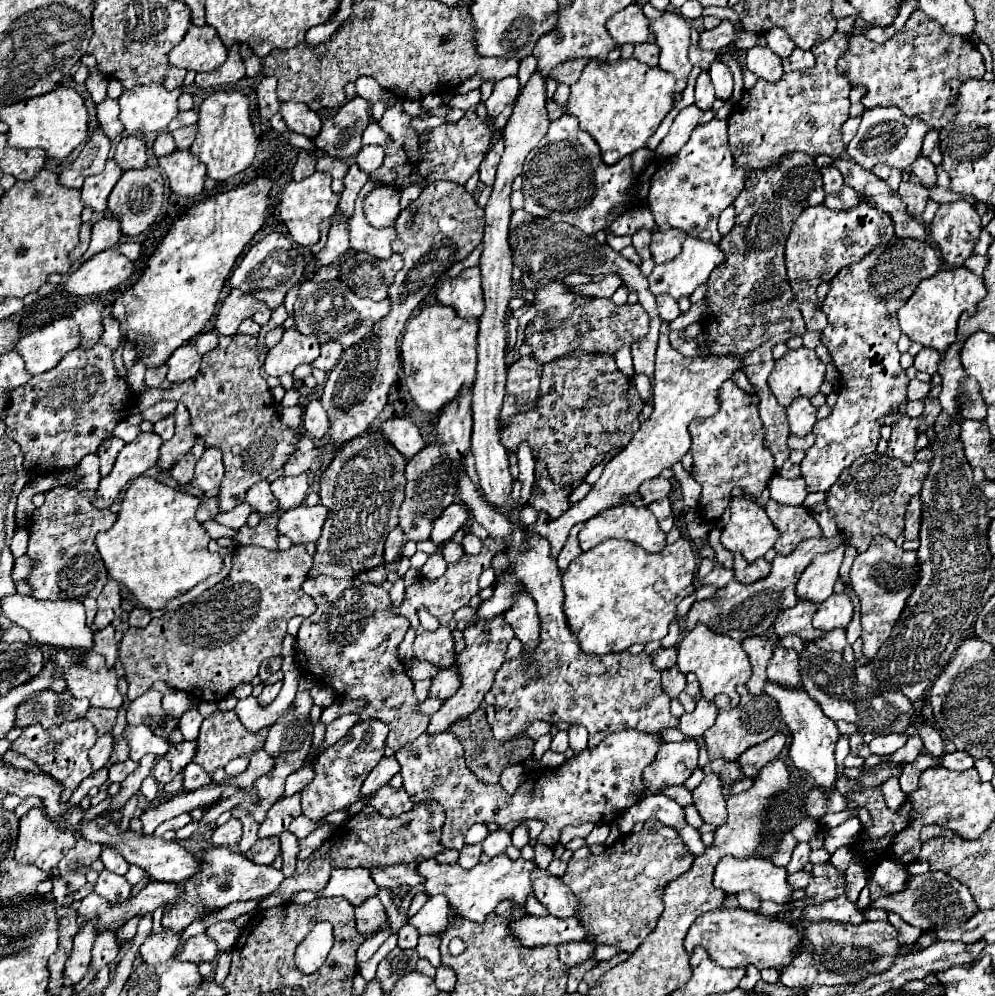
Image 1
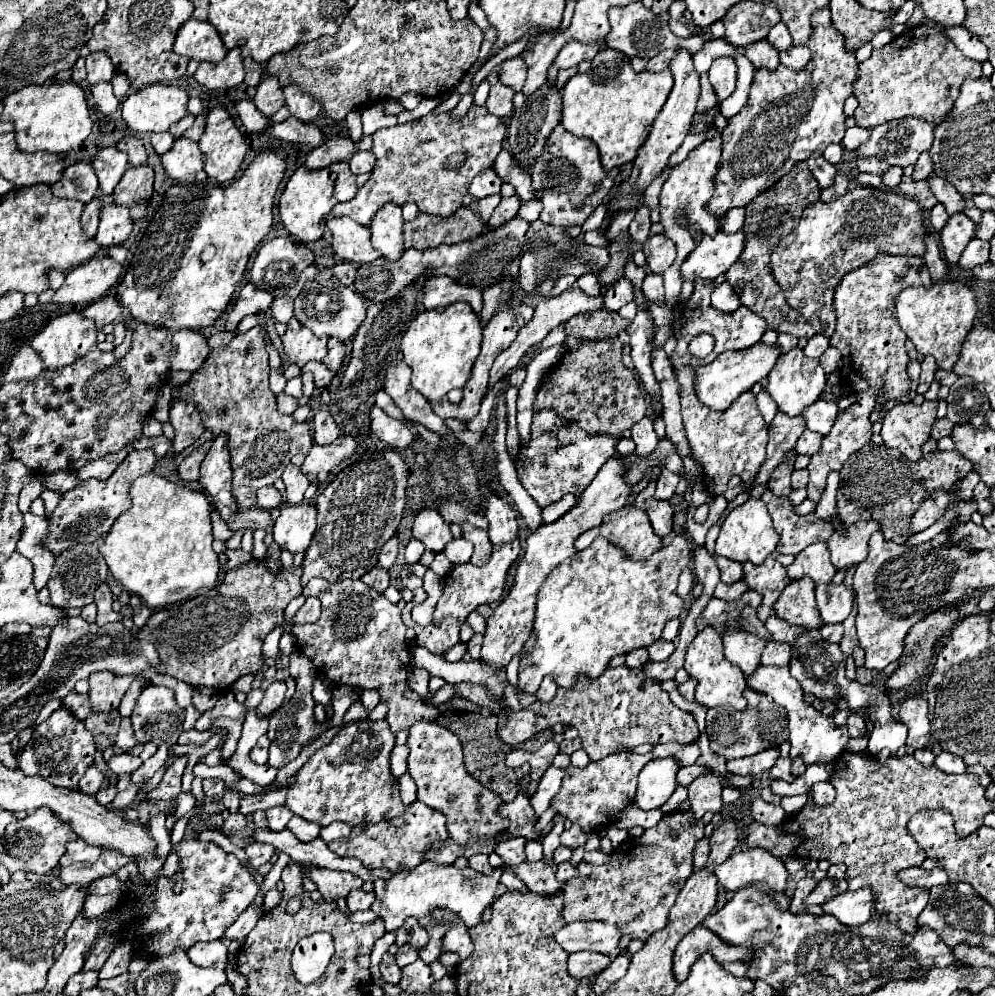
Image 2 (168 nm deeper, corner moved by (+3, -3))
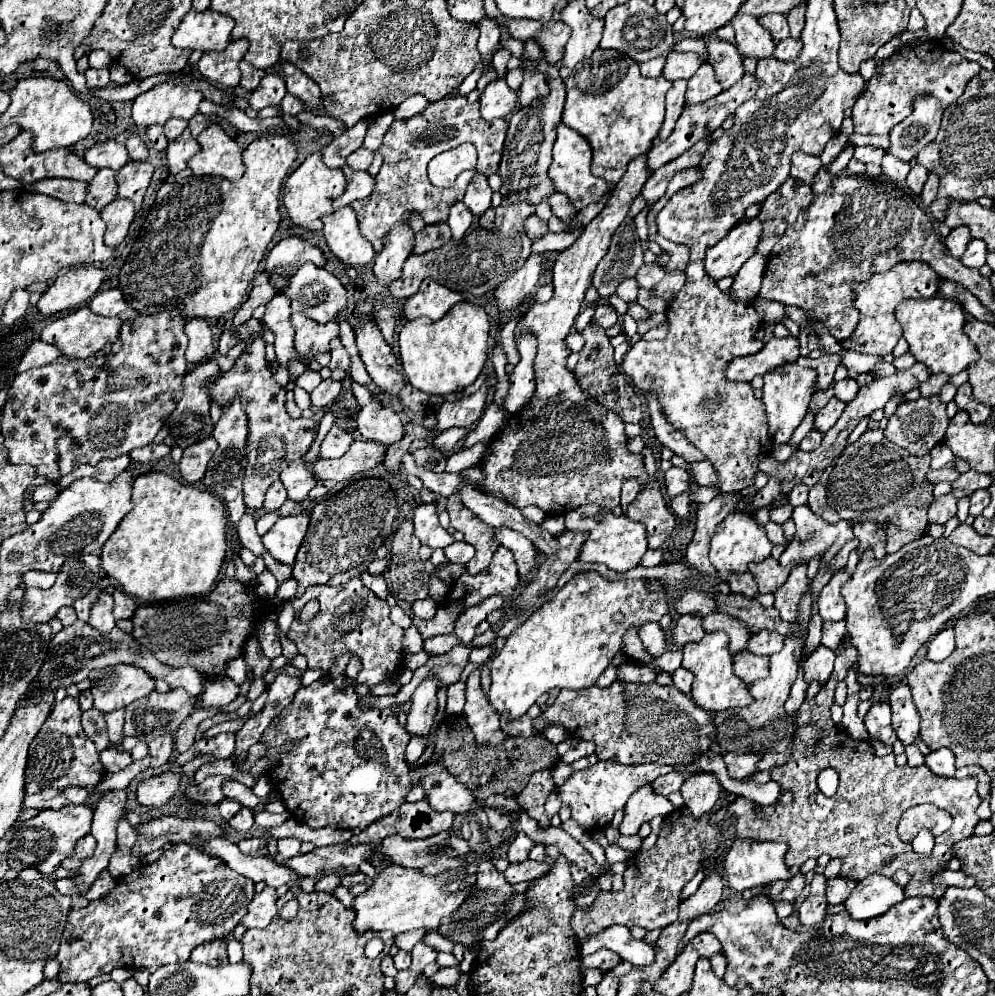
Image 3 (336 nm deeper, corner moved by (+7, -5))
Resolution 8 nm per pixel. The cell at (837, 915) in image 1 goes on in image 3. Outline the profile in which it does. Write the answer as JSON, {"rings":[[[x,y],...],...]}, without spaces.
{"rings":[[[869,875],[857,883],[851,895],[843,901],[843,907],[851,919],[873,919],[901,899],[905,899],[901,885],[885,875]]]}

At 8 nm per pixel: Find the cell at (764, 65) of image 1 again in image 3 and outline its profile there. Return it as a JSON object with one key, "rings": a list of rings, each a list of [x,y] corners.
{"rings":[[[739,15],[731,21],[735,29],[735,45],[743,57],[765,59],[773,55],[775,41],[753,15]]]}

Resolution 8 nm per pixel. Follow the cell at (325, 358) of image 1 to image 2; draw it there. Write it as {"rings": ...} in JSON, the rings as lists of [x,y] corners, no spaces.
{"rings":[[[329,339],[329,353],[327,357],[323,359],[323,363],[331,369],[331,371],[339,371],[343,361],[345,361],[345,355],[347,355],[347,349],[345,349],[345,343],[337,341],[337,339]]]}

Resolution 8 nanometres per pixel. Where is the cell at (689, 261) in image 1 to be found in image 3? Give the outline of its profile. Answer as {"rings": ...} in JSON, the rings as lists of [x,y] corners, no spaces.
{"rings":[[[759,219],[735,225],[717,245],[705,253],[705,273],[711,279],[733,277],[739,267],[755,253],[757,239],[761,235]]]}

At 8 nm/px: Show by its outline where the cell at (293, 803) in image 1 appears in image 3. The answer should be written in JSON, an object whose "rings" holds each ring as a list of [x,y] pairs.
{"rings":[[[265,809],[265,811],[257,811],[257,813],[255,813],[255,823],[257,823],[259,827],[275,827],[275,825],[285,823],[287,817],[289,817],[289,813],[277,815],[277,813],[271,813],[271,811]]]}

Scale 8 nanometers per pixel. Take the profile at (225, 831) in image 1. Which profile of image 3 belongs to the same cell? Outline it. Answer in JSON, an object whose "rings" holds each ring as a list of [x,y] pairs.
{"rings":[[[241,807],[241,811],[233,819],[229,819],[229,825],[235,831],[249,831],[253,827],[253,811],[247,807]]]}

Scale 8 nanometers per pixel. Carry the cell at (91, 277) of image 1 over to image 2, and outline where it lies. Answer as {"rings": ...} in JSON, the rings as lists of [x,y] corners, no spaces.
{"rings":[[[97,255],[79,267],[71,269],[65,277],[65,283],[55,291],[53,303],[69,305],[87,305],[105,295],[109,287],[117,283],[121,275],[121,265],[109,255]]]}

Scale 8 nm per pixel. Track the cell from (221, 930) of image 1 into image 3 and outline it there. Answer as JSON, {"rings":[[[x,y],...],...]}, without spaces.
{"rings":[[[265,887],[261,893],[257,893],[251,903],[249,903],[249,911],[247,915],[241,919],[239,925],[251,929],[263,929],[271,923],[273,915],[277,915],[277,907],[275,907],[275,901],[277,901],[277,895],[275,895],[275,889],[271,887]]]}

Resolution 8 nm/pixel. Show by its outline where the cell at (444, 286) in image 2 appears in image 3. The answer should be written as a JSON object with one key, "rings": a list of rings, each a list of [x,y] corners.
{"rings":[[[423,279],[419,291],[405,303],[405,317],[415,319],[425,315],[437,321],[459,301],[463,301],[461,293],[451,291],[433,279]]]}

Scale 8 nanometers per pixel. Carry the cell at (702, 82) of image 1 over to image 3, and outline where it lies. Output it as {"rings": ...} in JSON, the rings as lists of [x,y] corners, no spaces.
{"rings":[[[709,63],[701,65],[697,69],[697,73],[693,75],[693,79],[687,81],[687,91],[685,91],[685,103],[703,103],[705,99],[711,99],[715,95],[719,95],[723,89],[717,83],[715,75],[713,75],[713,67],[709,67]]]}

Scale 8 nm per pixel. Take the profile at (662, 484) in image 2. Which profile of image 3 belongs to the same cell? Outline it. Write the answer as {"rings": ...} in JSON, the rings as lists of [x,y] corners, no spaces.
{"rings":[[[671,467],[669,471],[665,471],[663,481],[665,481],[665,491],[669,497],[675,497],[689,489],[689,473],[685,469]]]}

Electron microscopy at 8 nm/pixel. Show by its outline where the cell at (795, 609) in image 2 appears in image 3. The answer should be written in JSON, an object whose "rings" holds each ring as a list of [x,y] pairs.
{"rings":[[[795,567],[785,581],[783,587],[775,591],[775,609],[779,611],[781,619],[787,623],[797,621],[799,617],[799,603],[807,591],[807,567]]]}

